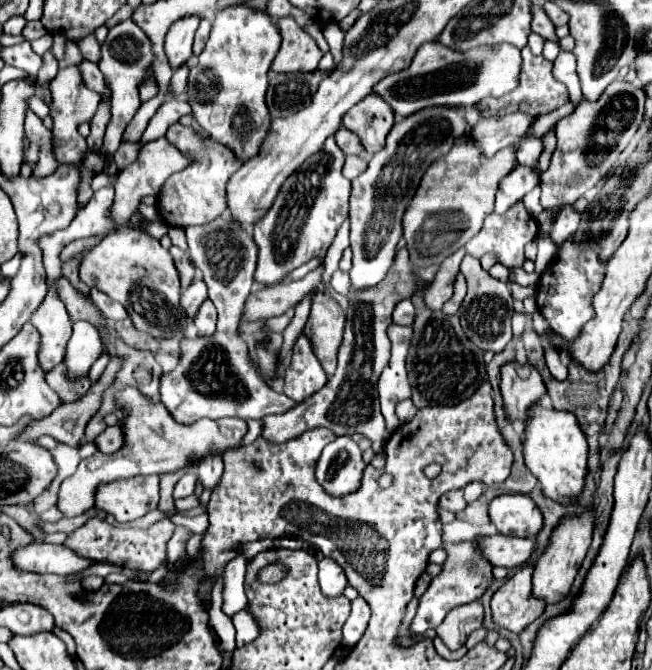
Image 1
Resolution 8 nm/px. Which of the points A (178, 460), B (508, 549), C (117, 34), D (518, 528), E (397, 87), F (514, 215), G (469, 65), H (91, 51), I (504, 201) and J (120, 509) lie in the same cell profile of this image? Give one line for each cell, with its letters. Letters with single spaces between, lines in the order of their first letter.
A
B
C
D
E G
F
H
I
J

